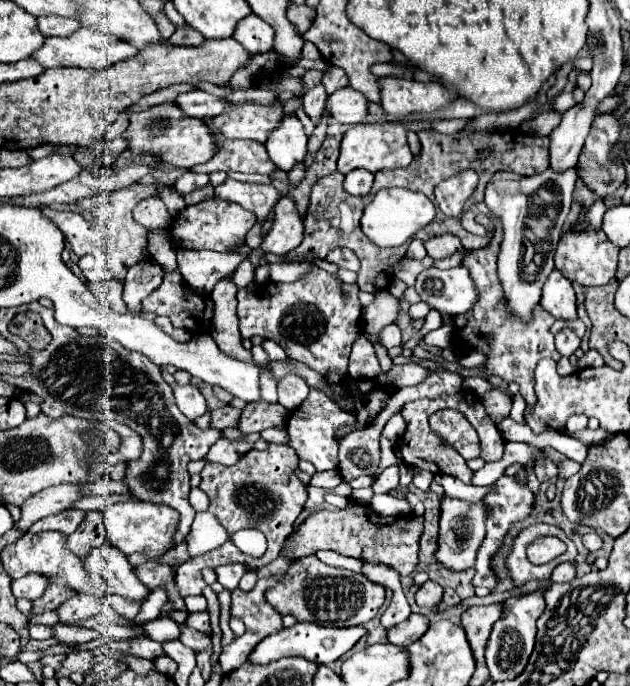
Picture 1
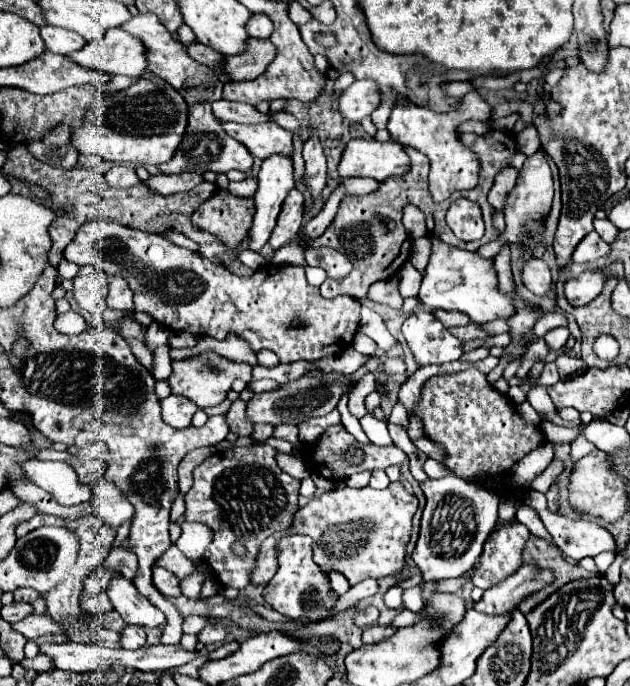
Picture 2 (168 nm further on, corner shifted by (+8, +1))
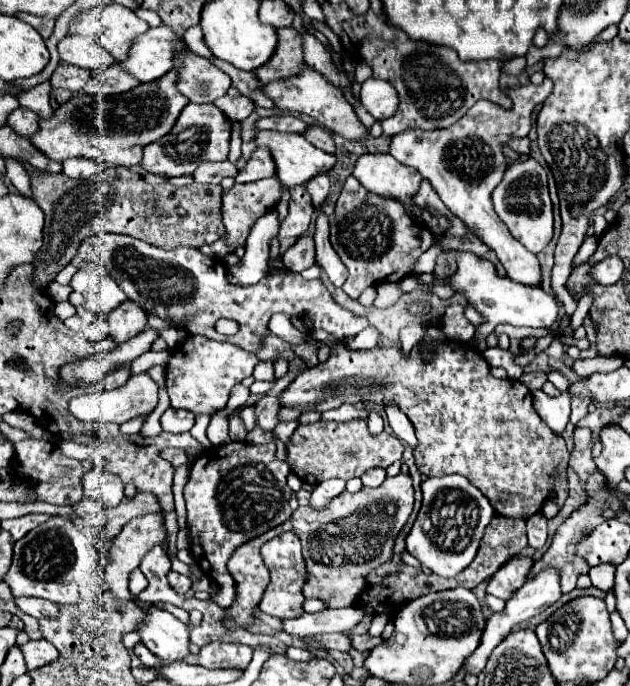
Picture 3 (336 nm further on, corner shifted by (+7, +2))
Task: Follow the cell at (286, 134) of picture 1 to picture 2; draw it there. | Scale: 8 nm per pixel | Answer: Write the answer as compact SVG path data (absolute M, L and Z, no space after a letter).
M270 155L262 161L258 173L258 191L254 195L254 223L250 229L250 251L260 251L268 241L284 197L294 189L294 167L286 155Z

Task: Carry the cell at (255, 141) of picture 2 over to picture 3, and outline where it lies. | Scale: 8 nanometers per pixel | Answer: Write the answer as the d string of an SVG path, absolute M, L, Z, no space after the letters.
M261 130L255 140L257 146L269 146L273 160L277 162L277 176L289 188L305 186L319 174L327 174L337 158L315 148L301 134L281 134L273 130Z

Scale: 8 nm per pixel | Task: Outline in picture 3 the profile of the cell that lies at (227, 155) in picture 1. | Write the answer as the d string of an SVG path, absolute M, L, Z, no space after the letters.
M189 102L179 114L171 132L143 148L141 166L147 172L167 174L167 176L193 174L195 168L201 164L201 160L207 162L225 160L229 154L229 140L231 140L231 122L217 106Z

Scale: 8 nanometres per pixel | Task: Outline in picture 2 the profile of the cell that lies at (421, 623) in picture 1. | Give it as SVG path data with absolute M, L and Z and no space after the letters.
M372 625L372 627L366 627L364 633L362 633L362 641L364 643L380 643L388 637L392 637L396 633L396 627L380 627L380 625Z

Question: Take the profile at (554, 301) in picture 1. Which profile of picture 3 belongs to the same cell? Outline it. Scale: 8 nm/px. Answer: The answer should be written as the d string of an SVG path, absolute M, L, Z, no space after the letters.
M549 78L543 84L529 84L518 88L509 88L508 93L513 102L513 110L505 110L493 102L479 100L465 118L455 122L451 128L443 130L407 130L405 134L397 134L391 140L391 156L401 164L415 168L433 190L439 194L443 204L449 208L453 216L457 216L473 234L487 244L507 270L507 276L521 284L539 284L541 268L535 254L529 254L507 230L497 212L493 210L491 192L501 182L507 160L503 154L503 146L507 146L509 138L525 138L531 130L531 114L537 104L541 104L551 94Z

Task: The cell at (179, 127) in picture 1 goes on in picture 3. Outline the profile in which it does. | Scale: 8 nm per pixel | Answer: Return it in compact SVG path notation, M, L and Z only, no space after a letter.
M173 68L157 82L141 84L137 90L129 90L129 94L113 98L75 96L61 104L51 118L41 118L39 130L31 134L29 140L55 162L65 162L67 158L91 158L107 166L137 166L141 162L143 146L165 136L173 128L177 114L181 114L189 102L177 90L177 80L179 68Z

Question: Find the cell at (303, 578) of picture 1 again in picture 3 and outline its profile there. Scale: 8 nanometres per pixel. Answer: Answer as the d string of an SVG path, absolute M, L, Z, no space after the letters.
M281 534L281 538L273 538L269 542L265 542L265 546L261 548L261 556L265 560L265 564L269 566L271 572L271 582L263 594L263 600L259 604L259 608L275 618L299 618L303 614L303 594L301 594L301 586L305 584L305 562L301 562L301 542L295 534Z

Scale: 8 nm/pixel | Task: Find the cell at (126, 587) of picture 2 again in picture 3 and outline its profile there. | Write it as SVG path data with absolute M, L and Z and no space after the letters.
M149 604L145 622L137 630L143 644L161 660L173 662L189 656L189 628L173 614Z

